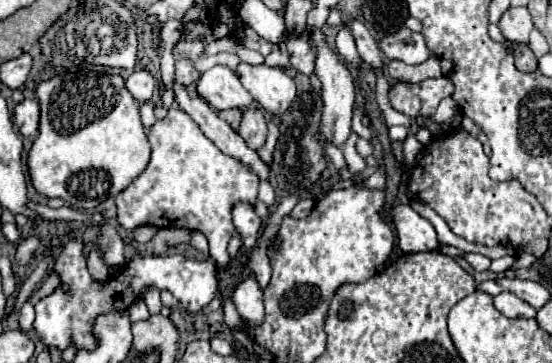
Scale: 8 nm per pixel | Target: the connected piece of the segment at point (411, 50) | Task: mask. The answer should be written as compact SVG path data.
M400 28L392 34L388 34L380 42L380 48L388 60L400 60L406 64L422 64L434 56L434 52L428 48L424 36L410 32L408 28Z

